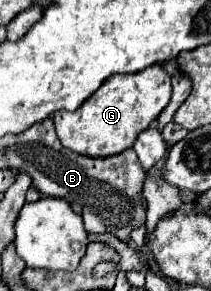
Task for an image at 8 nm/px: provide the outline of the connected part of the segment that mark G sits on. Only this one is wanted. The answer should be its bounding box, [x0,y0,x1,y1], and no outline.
[54,65,170,157]

